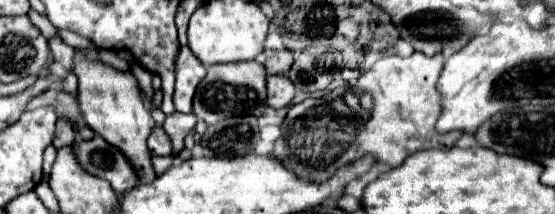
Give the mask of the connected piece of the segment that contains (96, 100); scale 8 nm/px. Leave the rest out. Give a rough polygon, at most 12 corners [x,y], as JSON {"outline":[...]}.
{"outline":[[74,52],[84,122],[154,180],[136,76]]}

